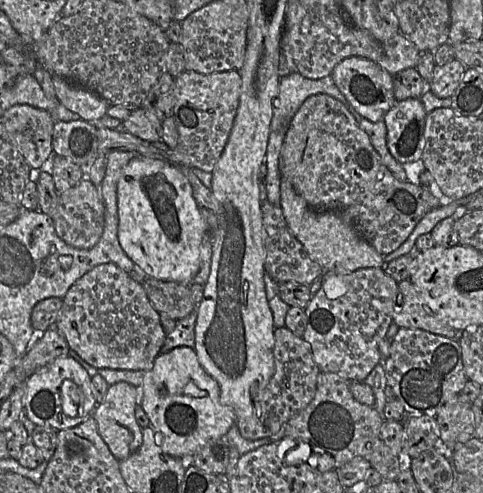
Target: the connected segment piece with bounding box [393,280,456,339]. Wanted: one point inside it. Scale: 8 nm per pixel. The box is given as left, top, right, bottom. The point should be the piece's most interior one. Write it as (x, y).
(409, 311)

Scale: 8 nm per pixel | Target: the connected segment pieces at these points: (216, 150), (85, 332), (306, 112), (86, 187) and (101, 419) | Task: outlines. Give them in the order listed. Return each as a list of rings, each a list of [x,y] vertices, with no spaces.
[[[184,71],[175,78],[173,115],[178,130],[178,144],[169,148],[163,142],[154,144],[162,150],[163,159],[177,166],[199,168],[212,173],[227,144],[237,114],[241,95],[238,71],[200,74]]]
[[[113,263],[95,266],[62,298],[55,328],[87,363],[97,369],[148,370],[161,353],[166,333],[143,286]]]
[[[317,94],[307,98],[297,113],[295,114],[284,139],[280,152],[279,164],[281,177],[285,177],[292,184],[296,192],[301,195],[308,205],[316,211],[330,211],[339,214],[348,222],[376,251],[382,256],[386,256],[396,250],[411,234],[417,223],[431,210],[442,205],[445,198],[438,198],[422,187],[420,184],[412,184],[408,181],[398,180],[390,170],[382,163],[379,154],[374,149],[369,136],[360,128],[355,117],[350,113],[347,107],[340,101],[326,94]]]
[[[84,177],[73,188],[58,194],[56,208],[50,216],[57,235],[68,245],[78,249],[90,249],[100,240],[104,230],[105,206],[100,188]]]
[[[117,382],[108,386],[103,402],[96,405],[92,416],[97,423],[100,436],[107,444],[113,456],[119,461],[128,458],[142,444],[142,428],[135,418],[137,389],[127,382]]]

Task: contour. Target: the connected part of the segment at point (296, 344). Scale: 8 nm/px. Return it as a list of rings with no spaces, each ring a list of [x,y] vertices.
[[[286,326],[276,328],[274,337],[275,372],[265,389],[257,396],[252,416],[238,418],[236,421],[241,435],[248,440],[269,438],[279,433],[286,422],[304,409],[316,394],[321,370],[314,361],[310,344]]]

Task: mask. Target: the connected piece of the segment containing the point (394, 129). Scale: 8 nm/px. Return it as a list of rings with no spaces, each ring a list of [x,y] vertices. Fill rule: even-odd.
[[[420,98],[396,102],[385,114],[387,146],[401,164],[421,159],[427,112]]]

